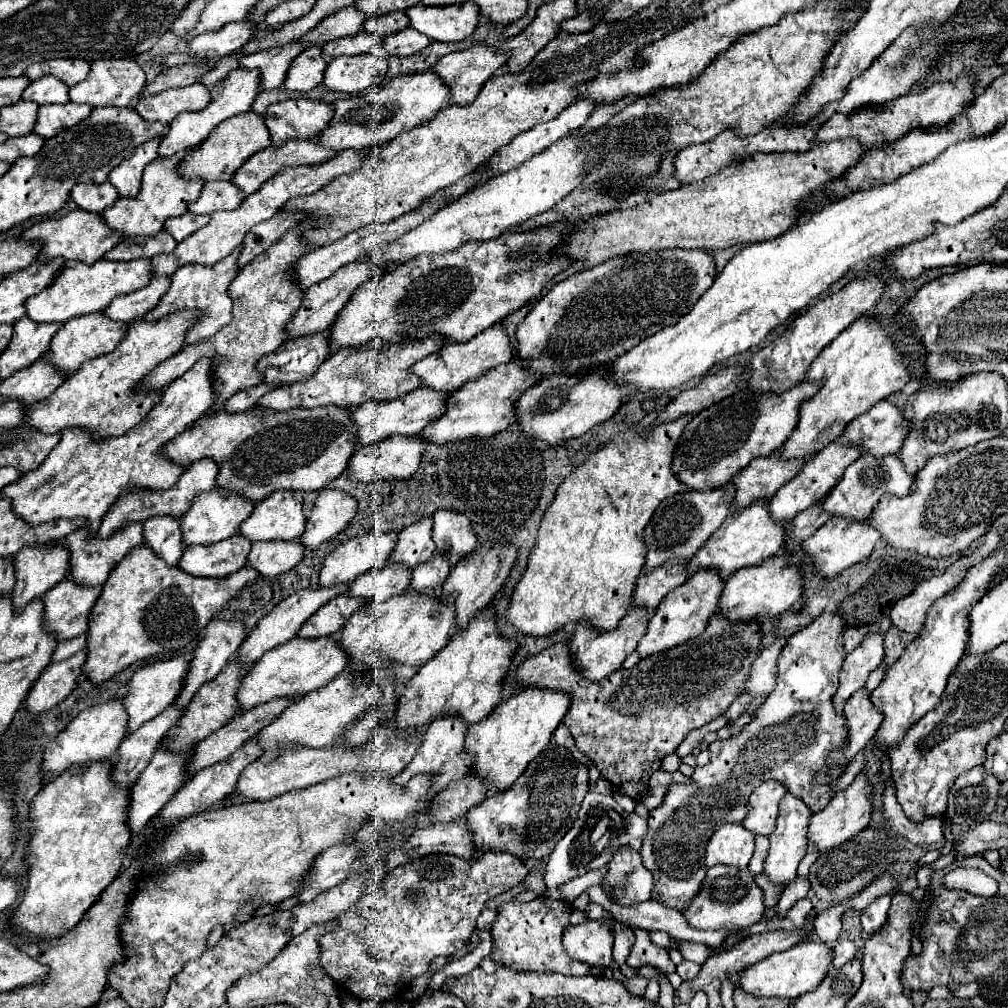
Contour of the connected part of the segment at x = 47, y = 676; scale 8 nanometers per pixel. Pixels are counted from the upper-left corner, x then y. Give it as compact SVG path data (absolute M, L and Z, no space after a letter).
M85 650L77 652L75 656L63 662L49 664L31 686L23 702L23 708L29 714L43 714L53 706L57 706L61 700L65 700L75 688L83 662L85 662Z

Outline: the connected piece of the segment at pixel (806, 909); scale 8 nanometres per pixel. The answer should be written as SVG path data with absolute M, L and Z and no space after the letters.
M803 898L803 900L799 900L789 912L787 912L787 916L783 916L781 920L777 920L779 922L779 926L783 928L783 930L803 930L803 928L807 928L807 920L809 920L809 914L811 914L811 910L813 910L813 906L811 906L811 902L807 900L807 898Z

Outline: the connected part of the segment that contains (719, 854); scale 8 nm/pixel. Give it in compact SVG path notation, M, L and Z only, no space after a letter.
M725 824L709 840L705 864L707 868L713 868L717 864L747 868L753 852L755 834L745 830L745 826L741 824Z

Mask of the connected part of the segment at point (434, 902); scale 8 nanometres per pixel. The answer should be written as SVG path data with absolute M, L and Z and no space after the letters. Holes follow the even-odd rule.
M487 852L471 860L447 854L431 854L417 862L397 866L387 874L381 890L359 898L345 914L337 918L337 928L321 936L321 966L341 990L355 994L357 998L391 1000L413 978L423 976L435 956L447 958L465 948L475 930L475 922L483 912L483 906L487 906L487 902L495 896L511 890L515 884L521 884L525 876L527 868L523 862L505 852ZM405 890L425 890L425 902L411 902Z

